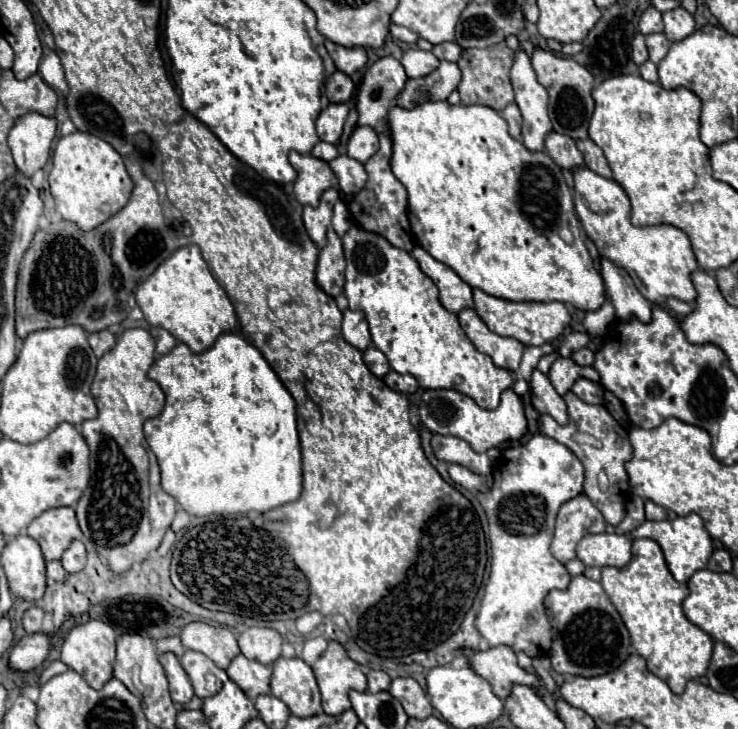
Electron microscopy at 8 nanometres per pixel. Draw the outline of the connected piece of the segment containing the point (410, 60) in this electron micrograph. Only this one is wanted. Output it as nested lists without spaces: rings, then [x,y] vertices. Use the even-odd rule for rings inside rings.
[[[407,49],[401,57],[401,63],[405,67],[407,77],[411,79],[425,77],[439,67],[439,59],[431,51],[421,51],[421,49]]]

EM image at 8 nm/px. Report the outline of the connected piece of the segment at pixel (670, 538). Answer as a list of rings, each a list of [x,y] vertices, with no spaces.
[[[697,513],[685,515],[685,517],[675,517],[675,519],[665,519],[665,521],[645,521],[641,527],[637,527],[631,533],[631,537],[633,539],[649,537],[649,539],[657,541],[661,545],[661,549],[663,549],[663,555],[665,555],[665,561],[669,565],[669,571],[673,573],[673,577],[679,583],[689,581],[689,577],[695,571],[705,569],[707,567],[707,561],[709,561],[709,557],[713,553],[711,535],[707,533],[707,529],[703,525],[703,519]]]

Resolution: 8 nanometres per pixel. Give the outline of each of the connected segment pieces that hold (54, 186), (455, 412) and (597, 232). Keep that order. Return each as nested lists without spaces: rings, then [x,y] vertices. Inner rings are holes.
[[[75,131],[61,137],[53,151],[53,167],[49,173],[49,189],[55,199],[55,209],[63,219],[73,221],[79,229],[89,231],[113,217],[133,191],[133,181],[123,165],[121,155],[103,139]]]
[[[435,389],[423,393],[423,405],[419,409],[423,425],[431,433],[453,435],[467,441],[477,453],[493,449],[503,441],[519,439],[527,431],[527,419],[521,405],[521,399],[513,393],[513,389],[505,389],[501,393],[501,401],[495,409],[481,409],[471,397],[455,391],[455,389]]]
[[[575,167],[571,171],[573,171],[573,179],[575,179],[575,185],[573,185],[575,211],[579,215],[579,221],[583,225],[583,231],[597,245],[599,255],[603,259],[613,261],[617,267],[625,269],[631,275],[631,279],[637,281],[635,287],[641,291],[641,295],[647,301],[651,301],[651,303],[663,303],[667,297],[677,297],[677,299],[687,301],[687,303],[695,301],[697,291],[695,291],[689,275],[699,265],[695,261],[695,255],[693,255],[689,237],[681,229],[673,227],[673,225],[655,225],[655,227],[635,227],[635,225],[631,225],[631,221],[629,221],[629,211],[631,211],[629,197],[627,197],[625,189],[617,181],[605,179],[605,177],[597,175],[597,173],[593,173],[587,167]]]

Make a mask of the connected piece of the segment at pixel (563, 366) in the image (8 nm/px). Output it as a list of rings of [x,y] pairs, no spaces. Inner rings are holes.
[[[557,357],[549,371],[549,379],[559,395],[565,395],[573,387],[579,375],[581,375],[581,367],[573,363],[573,359],[563,359],[563,357]]]

